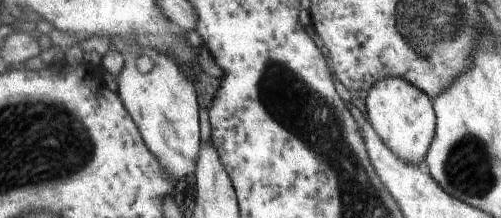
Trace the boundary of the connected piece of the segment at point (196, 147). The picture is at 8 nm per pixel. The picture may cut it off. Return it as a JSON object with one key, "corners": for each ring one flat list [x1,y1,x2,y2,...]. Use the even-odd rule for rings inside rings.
{"corners":[[128,47,123,50,125,58,125,66,117,80,118,93,123,105,126,106,131,116,135,118,136,125,139,126,140,133,143,134,143,140,147,148,158,158,159,164,162,165,163,172,168,177,176,179,195,174,199,164,200,153,200,120,198,120,198,100,196,100,196,92,194,86,184,78,184,74,180,72,180,68,176,66,178,62,172,57,155,52,148,47],[142,55,148,56,154,62,152,70,148,74,142,74,137,70,136,61]]}

